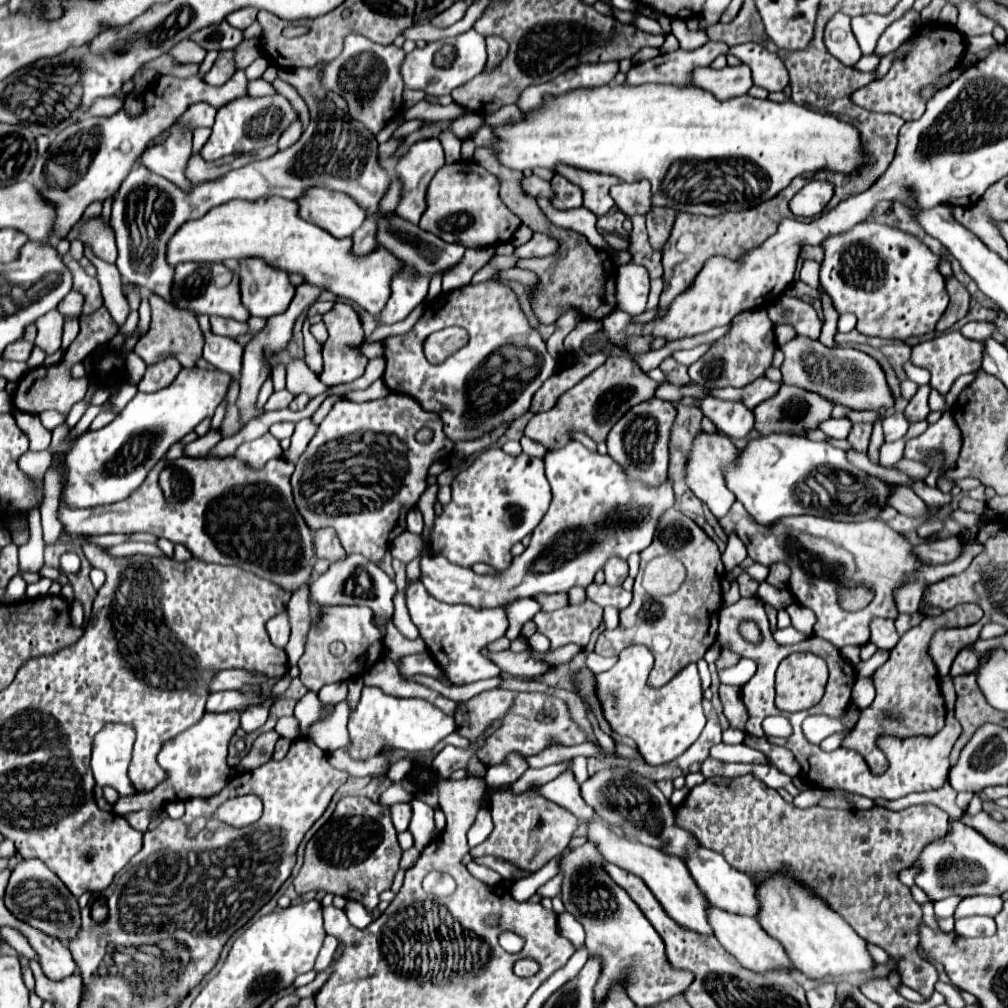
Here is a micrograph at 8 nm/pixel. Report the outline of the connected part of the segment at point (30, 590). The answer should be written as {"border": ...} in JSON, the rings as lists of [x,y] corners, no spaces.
{"border":[[[41,578],[40,581],[34,584],[27,585],[26,596],[29,599],[45,596],[48,593],[53,581],[48,578]]]}

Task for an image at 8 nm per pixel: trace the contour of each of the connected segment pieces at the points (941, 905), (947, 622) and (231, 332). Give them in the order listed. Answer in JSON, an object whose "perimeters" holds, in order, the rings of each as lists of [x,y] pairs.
{"perimeters":[[[[950,896],[946,899],[934,903],[934,912],[939,917],[953,916],[958,903],[962,898],[958,896]]],[[[961,603],[955,609],[943,613],[943,617],[925,617],[917,627],[909,629],[899,643],[891,649],[891,657],[873,673],[873,683],[877,689],[875,701],[861,711],[857,725],[845,737],[843,747],[859,751],[869,769],[875,775],[883,775],[889,769],[889,761],[885,753],[877,747],[877,739],[881,735],[891,735],[897,739],[909,739],[917,735],[933,737],[945,725],[945,701],[939,689],[939,675],[935,661],[929,655],[929,641],[935,631],[943,627],[969,627],[983,617],[983,609],[975,603]]],[[[211,317],[211,327],[213,327],[215,335],[223,335],[223,337],[231,337],[231,339],[245,335],[249,331],[247,323],[241,323],[235,319],[221,319],[221,317]]]]}

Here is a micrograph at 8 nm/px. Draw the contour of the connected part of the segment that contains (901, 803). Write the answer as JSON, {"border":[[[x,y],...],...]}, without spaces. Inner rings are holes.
{"border":[[[945,785],[943,789],[939,791],[931,791],[931,793],[911,793],[911,795],[905,795],[897,801],[883,801],[883,799],[875,799],[877,805],[883,805],[883,807],[889,807],[893,811],[899,811],[899,809],[905,809],[909,805],[915,805],[915,803],[933,803],[941,809],[945,809],[949,813],[949,823],[955,823],[961,819],[963,811],[959,807],[955,807],[955,791]]]}

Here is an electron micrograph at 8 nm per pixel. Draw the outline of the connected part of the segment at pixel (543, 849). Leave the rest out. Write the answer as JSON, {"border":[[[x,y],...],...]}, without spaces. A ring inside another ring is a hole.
{"border":[[[539,785],[529,787],[519,795],[511,789],[491,789],[487,807],[495,827],[481,845],[471,849],[471,857],[477,859],[481,855],[497,855],[525,873],[533,873],[547,865],[553,857],[561,855],[569,847],[569,841],[579,827],[579,819],[571,811],[539,795]]]}

